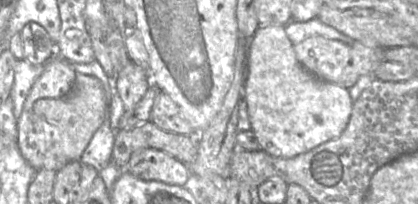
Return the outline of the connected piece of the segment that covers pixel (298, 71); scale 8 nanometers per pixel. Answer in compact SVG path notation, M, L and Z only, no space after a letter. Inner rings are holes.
M262 25L260 26L253 36L247 41L247 50L246 50L246 70L242 74L242 98L246 103L248 118L251 124L251 131L256 135L257 140L260 144L261 150L265 151L269 155L275 157L282 157L282 158L292 158L299 154L306 153L317 146L338 138L345 128L348 125L350 120L350 116L353 109L353 103L350 96L350 92L348 88L341 87L337 84L327 82L321 79L316 78L310 72L308 72L297 60L296 54L294 51L294 44L288 38L284 31L283 26L276 26L276 25Z

